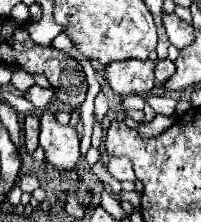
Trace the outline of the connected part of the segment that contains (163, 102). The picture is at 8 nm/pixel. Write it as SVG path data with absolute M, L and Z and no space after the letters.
M149 95L145 101L147 101L147 105L151 105L151 109L153 109L155 113L167 115L167 117L173 115L175 103L177 103L175 99L171 99L171 97L167 97L167 95Z

